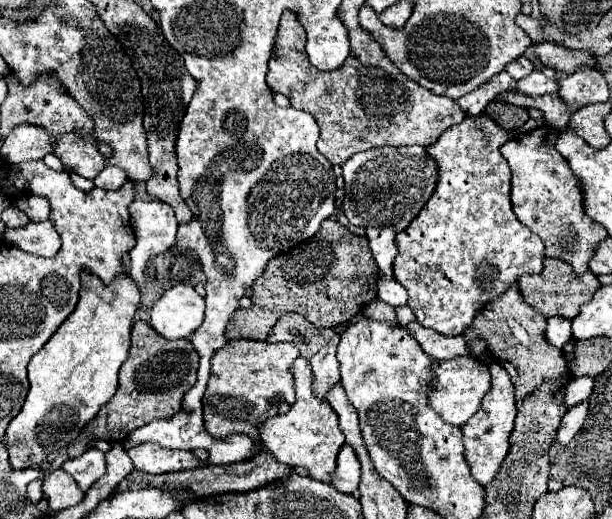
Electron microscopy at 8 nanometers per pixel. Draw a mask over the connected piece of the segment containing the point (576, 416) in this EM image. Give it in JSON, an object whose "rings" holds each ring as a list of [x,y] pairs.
{"rings":[[[581,401],[577,405],[573,405],[565,415],[563,415],[563,421],[561,421],[561,427],[557,431],[557,443],[559,445],[567,445],[575,435],[577,431],[583,427],[583,421],[589,413],[589,401]]]}

